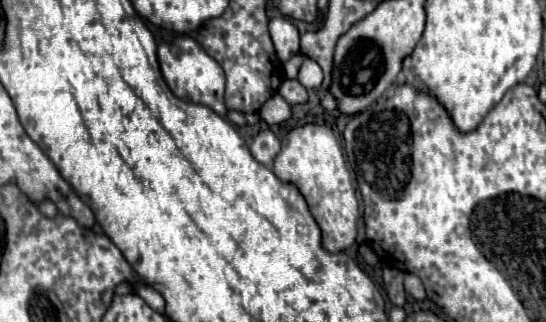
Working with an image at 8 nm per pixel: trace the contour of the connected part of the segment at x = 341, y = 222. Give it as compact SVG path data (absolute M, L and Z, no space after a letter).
M308 123L292 128L274 158L274 174L298 186L308 202L310 214L322 232L322 248L336 254L350 248L356 240L356 222L360 218L356 190L346 170L342 148L333 129L327 124Z

